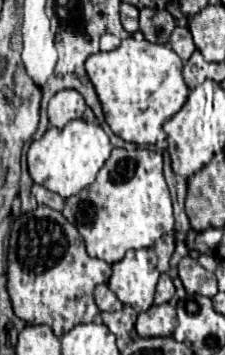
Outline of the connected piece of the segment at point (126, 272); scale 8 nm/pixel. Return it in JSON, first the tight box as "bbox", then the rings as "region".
{"bbox":[108,248,158,312],"region":[[[152,248],[128,250],[126,256],[112,266],[108,286],[122,304],[132,306],[136,312],[146,312],[154,302],[158,278],[156,252]]]}

